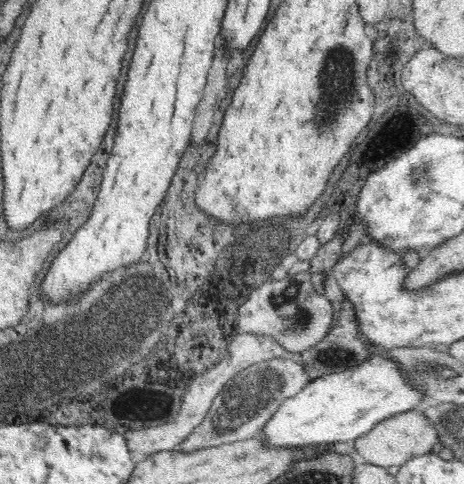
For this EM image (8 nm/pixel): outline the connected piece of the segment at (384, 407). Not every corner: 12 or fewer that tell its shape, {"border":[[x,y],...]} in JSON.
{"border":[[385,355],[313,375],[264,426],[274,448],[356,441],[424,393]]}

